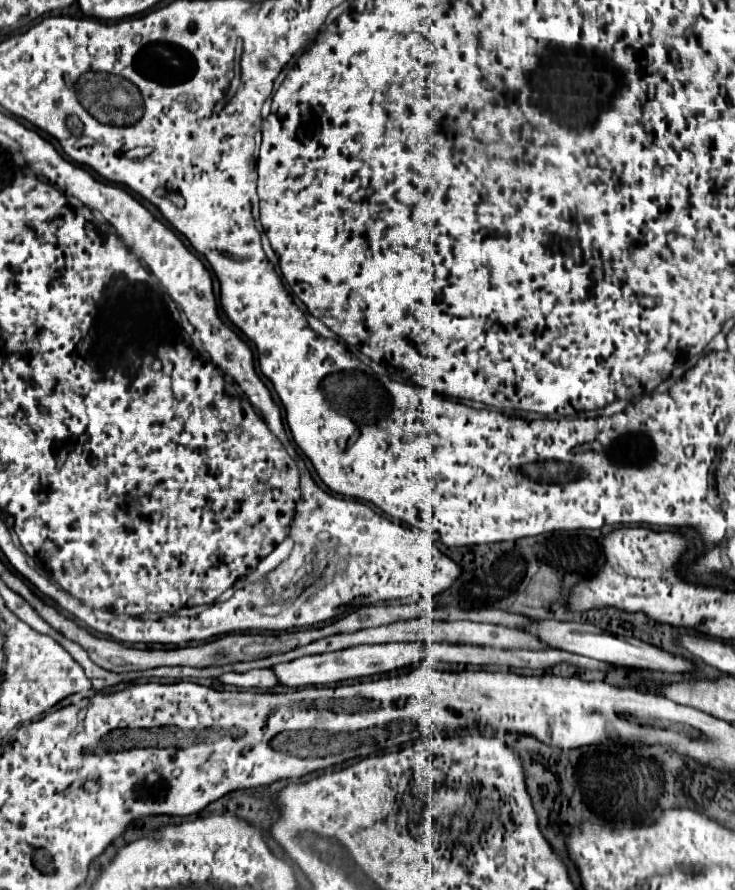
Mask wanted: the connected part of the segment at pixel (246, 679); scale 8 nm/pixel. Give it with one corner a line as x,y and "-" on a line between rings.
251,669
247,673
223,673
219,675
219,681
241,689
271,689
277,685
277,679
269,669

